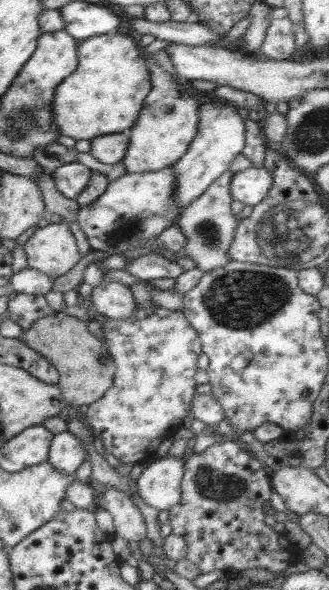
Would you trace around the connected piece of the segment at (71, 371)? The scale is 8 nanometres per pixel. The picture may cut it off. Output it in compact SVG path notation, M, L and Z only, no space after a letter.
M54 312L38 318L19 337L29 348L39 351L58 370L58 385L67 404L93 404L111 388L115 363L112 355L102 347L102 341L87 329L87 323L67 313Z

